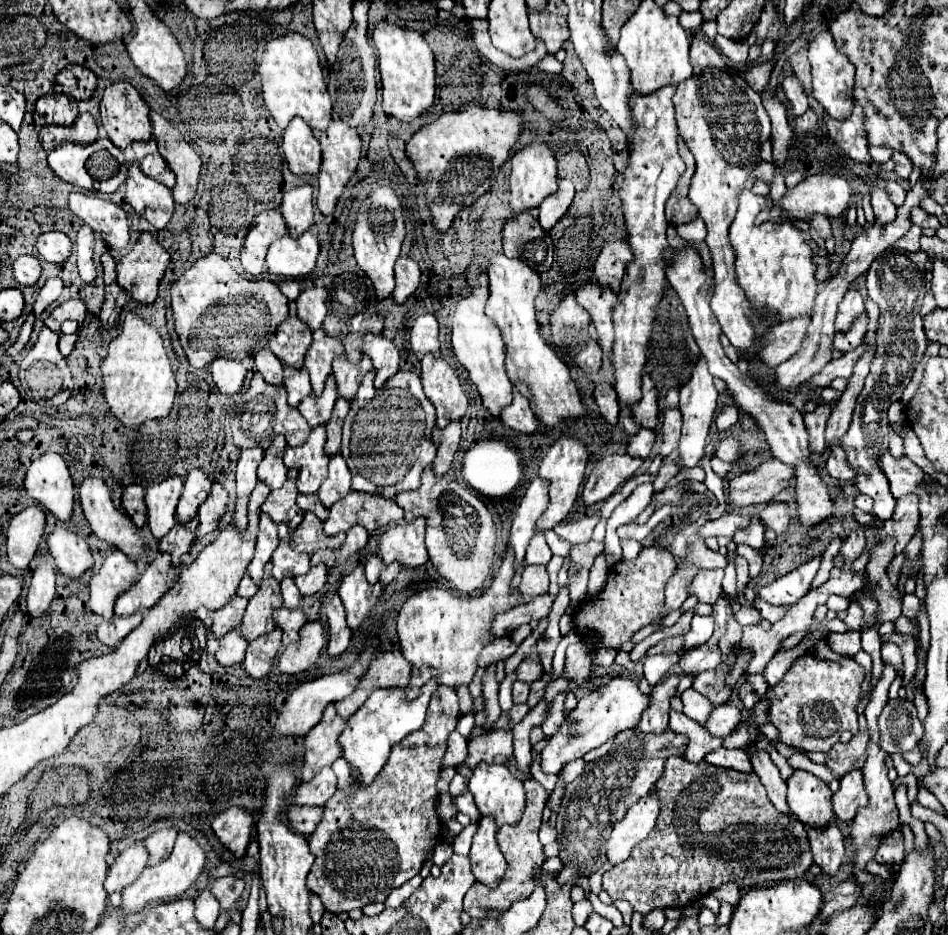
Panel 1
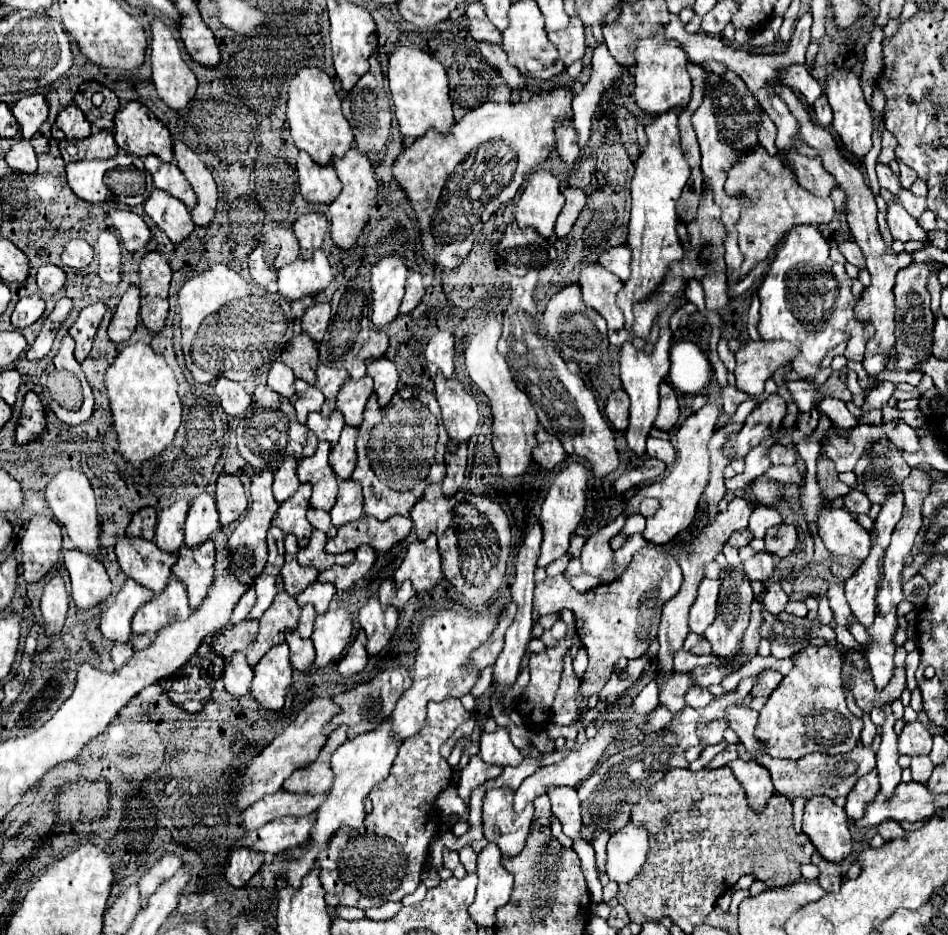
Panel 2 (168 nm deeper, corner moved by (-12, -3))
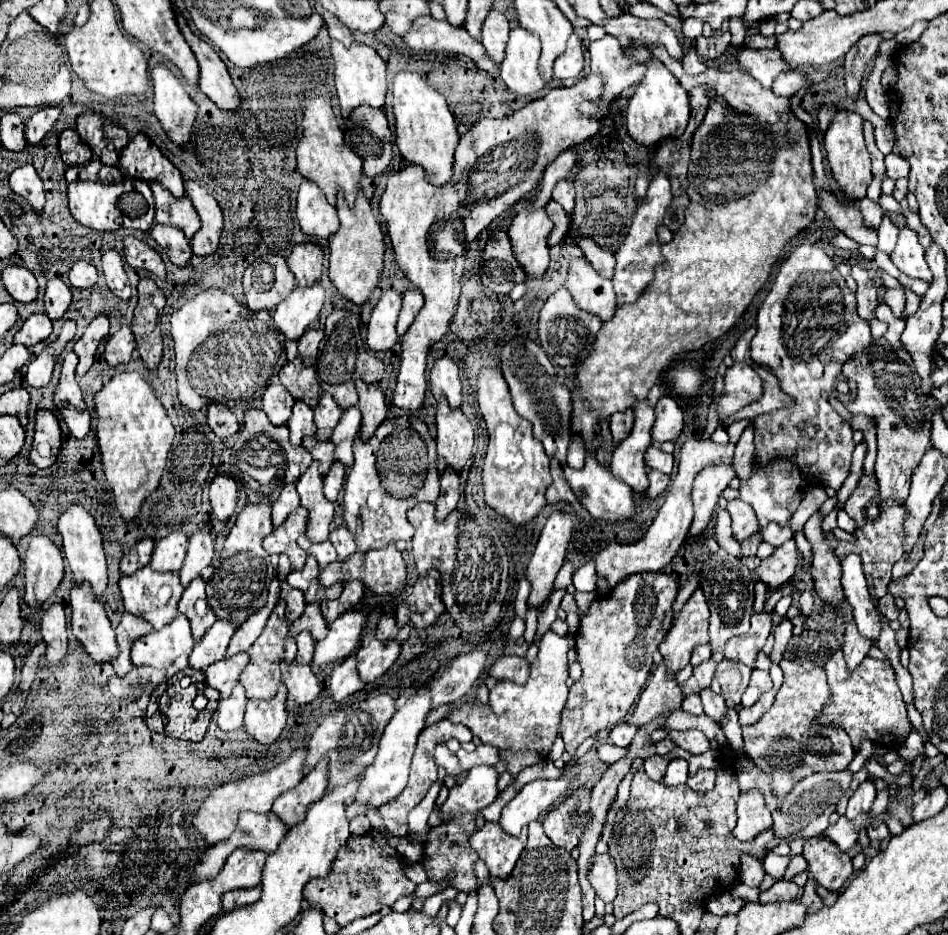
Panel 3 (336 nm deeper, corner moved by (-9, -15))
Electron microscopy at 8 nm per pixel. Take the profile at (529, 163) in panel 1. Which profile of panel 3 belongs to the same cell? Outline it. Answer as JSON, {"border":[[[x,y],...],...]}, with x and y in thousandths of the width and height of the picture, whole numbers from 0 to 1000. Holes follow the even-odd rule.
{"border":[[[573,222],[566,225],[550,225],[539,244],[537,244],[537,257],[541,272],[545,274],[545,280],[550,280],[550,287],[556,295],[573,295],[579,284],[579,263],[577,252],[583,244],[583,237],[575,229]]]}

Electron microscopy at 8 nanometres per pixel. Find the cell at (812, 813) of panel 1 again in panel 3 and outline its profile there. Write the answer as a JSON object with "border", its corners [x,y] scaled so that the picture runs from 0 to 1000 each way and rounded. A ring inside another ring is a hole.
{"border":[[[868,894],[853,896],[847,905],[847,916],[853,924],[858,941],[872,952],[885,954],[900,935],[898,918],[891,911],[887,913],[887,909]]]}

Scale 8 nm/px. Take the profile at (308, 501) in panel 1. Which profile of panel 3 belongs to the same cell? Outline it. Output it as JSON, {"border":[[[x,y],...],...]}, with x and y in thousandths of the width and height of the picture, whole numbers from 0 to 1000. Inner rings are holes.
{"border":[[[322,571],[315,573],[315,584],[326,593],[326,595],[332,595],[336,607],[341,610],[345,603],[349,603],[351,599],[355,599],[355,590],[351,586],[351,582],[347,578],[339,580],[339,582],[330,582]]]}

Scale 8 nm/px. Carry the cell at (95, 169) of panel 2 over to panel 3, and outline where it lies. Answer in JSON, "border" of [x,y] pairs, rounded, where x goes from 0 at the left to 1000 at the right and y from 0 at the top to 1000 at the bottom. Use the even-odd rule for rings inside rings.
{"border":[[[132,190],[128,197],[102,197],[102,195],[81,195],[81,197],[73,197],[73,222],[77,233],[92,242],[98,244],[102,248],[121,248],[121,244],[142,244],[142,246],[151,246],[155,248],[164,235],[161,231],[161,214],[157,216],[157,229],[151,235],[138,235],[134,231],[128,229],[128,225],[123,222],[123,212],[130,207],[136,207],[142,203],[142,193]]]}

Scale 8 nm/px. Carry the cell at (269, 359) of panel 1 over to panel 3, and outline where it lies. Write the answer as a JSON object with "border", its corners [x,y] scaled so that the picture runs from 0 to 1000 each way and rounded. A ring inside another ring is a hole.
{"border":[[[292,406],[288,411],[282,413],[280,421],[277,421],[277,441],[284,445],[286,453],[303,453],[303,449],[307,447],[309,432],[309,424],[299,415],[299,411],[294,411]]]}

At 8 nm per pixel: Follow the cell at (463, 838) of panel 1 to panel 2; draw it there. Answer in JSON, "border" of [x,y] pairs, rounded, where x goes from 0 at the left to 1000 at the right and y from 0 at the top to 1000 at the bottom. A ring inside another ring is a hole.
{"border":[[[492,903],[492,905],[485,909],[485,922],[489,924],[489,928],[492,928],[494,933],[502,933],[502,918],[504,918],[504,913],[500,911],[498,903]]]}

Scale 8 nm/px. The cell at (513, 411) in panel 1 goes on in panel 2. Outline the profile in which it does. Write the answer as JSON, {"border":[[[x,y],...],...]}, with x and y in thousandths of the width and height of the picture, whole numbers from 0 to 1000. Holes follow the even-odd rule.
{"border":[[[568,453],[565,460],[565,479],[563,479],[563,492],[570,494],[574,501],[582,503],[586,496],[591,496],[597,490],[597,481],[593,479],[591,471],[576,462],[572,453]]]}

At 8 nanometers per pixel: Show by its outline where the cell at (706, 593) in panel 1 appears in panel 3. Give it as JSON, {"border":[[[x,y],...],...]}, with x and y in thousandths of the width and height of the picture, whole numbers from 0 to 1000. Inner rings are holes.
{"border":[[[739,629],[729,635],[723,650],[714,657],[695,697],[704,712],[704,723],[712,723],[727,710],[729,697],[737,689],[748,687],[748,650]]]}

